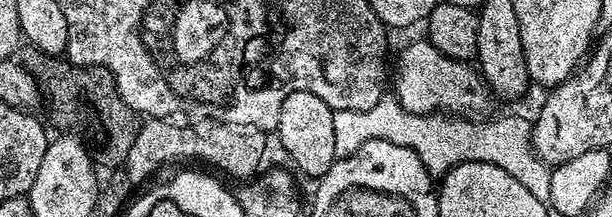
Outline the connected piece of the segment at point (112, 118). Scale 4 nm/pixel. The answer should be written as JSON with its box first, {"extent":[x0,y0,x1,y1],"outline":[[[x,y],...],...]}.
{"extent":[20,44,139,166],"outline":[[[26,44],[21,47],[20,61],[25,70],[34,77],[44,106],[50,109],[50,118],[59,126],[59,131],[70,132],[81,124],[85,118],[94,117],[106,130],[111,130],[114,135],[106,142],[106,147],[96,154],[97,161],[110,166],[114,161],[119,161],[120,156],[132,148],[134,131],[139,125],[139,115],[120,96],[116,88],[116,80],[112,72],[103,66],[77,66],[65,57],[56,54],[45,54],[34,46]]]}

